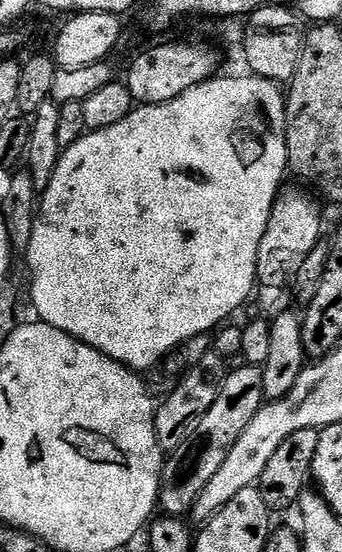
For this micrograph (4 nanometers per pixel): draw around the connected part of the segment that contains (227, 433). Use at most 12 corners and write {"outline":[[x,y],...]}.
{"outline":[[261,369],[225,375],[164,459],[159,505],[191,511],[265,399]]}

